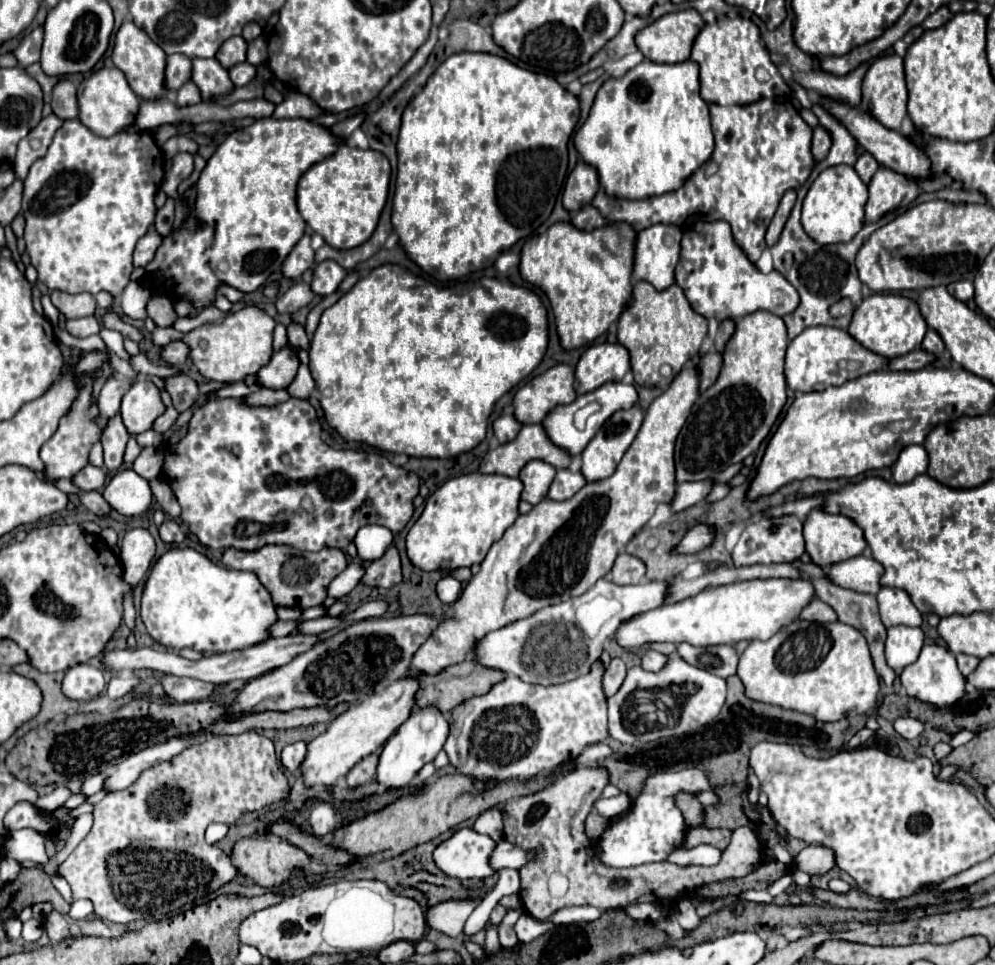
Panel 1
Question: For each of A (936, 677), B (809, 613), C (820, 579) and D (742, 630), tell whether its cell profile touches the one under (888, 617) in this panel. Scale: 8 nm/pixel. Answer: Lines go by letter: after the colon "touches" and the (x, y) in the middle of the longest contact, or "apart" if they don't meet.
A: apart
B: apart
C: touches (879, 613)
D: apart

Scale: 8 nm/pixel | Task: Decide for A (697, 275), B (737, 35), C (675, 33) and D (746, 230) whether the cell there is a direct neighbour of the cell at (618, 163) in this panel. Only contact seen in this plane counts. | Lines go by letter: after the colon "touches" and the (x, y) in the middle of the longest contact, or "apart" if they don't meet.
A: apart
B: touches (699, 80)
C: touches (665, 62)
D: touches (648, 196)

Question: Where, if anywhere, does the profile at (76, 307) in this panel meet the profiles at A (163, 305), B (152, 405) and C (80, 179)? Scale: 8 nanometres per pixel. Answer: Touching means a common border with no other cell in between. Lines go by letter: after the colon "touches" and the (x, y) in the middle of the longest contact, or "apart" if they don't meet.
A: apart
B: apart
C: touches (72, 293)

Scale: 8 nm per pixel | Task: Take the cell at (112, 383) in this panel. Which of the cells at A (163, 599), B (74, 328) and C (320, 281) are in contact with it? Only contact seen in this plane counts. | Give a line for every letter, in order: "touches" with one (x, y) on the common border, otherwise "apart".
A: apart
B: apart
C: apart

